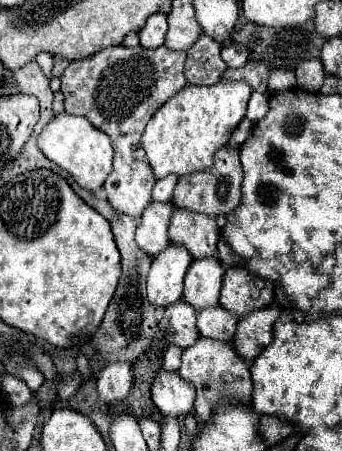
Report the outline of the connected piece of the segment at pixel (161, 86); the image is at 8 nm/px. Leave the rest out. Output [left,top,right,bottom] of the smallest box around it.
[60,45,186,216]

